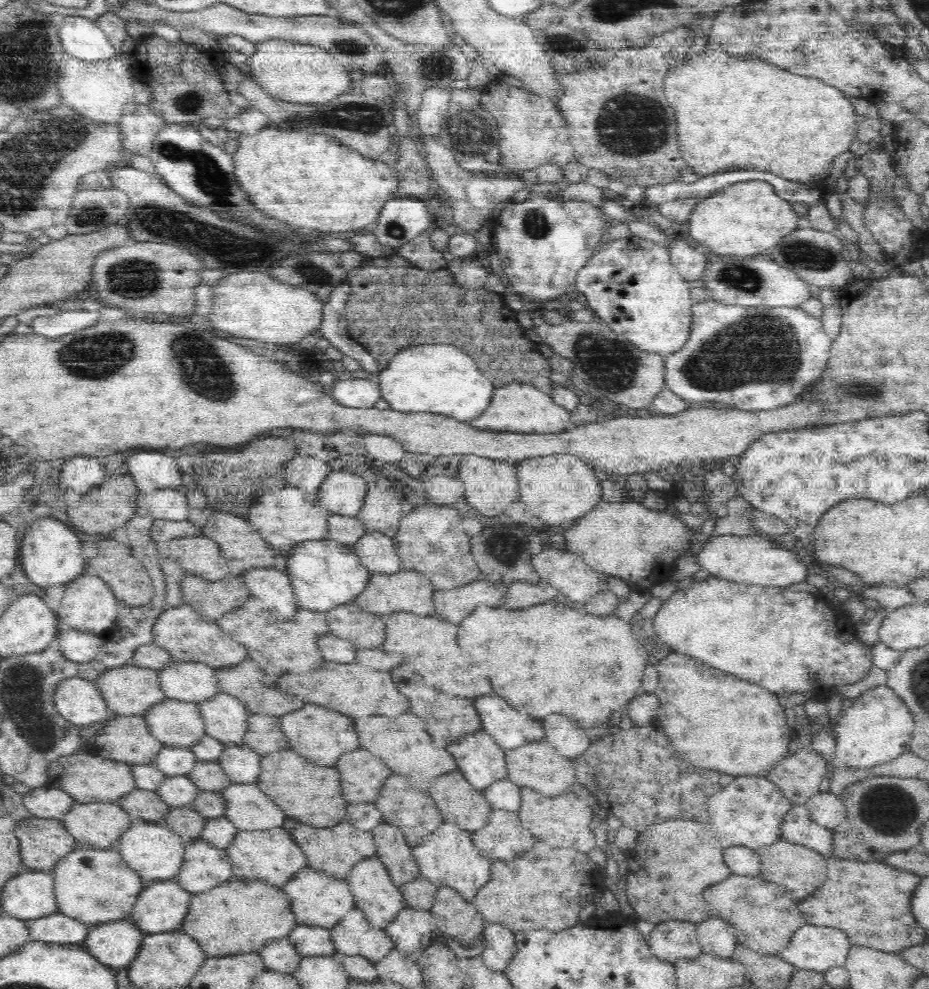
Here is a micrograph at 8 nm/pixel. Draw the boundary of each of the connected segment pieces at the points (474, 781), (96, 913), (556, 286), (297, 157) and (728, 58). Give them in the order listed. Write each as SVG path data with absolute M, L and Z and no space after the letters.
M486 731L464 736L446 748L458 762L458 770L476 790L507 778L505 749Z
M84 846L69 852L52 868L58 912L76 918L88 926L110 920L129 918L134 903L145 887L143 878L132 870L122 855L113 848Z
M545 194L540 196L530 196L523 203L512 203L508 204L504 209L501 210L500 215L496 220L491 221L492 234L494 237L494 252L498 254L500 260L502 260L502 273L501 275L506 282L512 285L514 292L520 296L524 301L549 301L558 299L561 294L567 294L568 291L572 290L577 274L579 270L588 262L589 258L592 258L597 252L597 248L600 247L600 238L602 236L602 227L606 222L606 216L602 209L602 206L594 205L590 202L582 202L580 200L568 200L566 202L561 196L556 198L548 198Z
M267 125L253 135L238 137L238 150L231 156L234 174L240 190L248 194L249 201L282 224L294 224L301 230L319 232L348 232L374 224L387 200L395 197L399 179L391 166L380 159L364 158L355 150L330 140L324 134L312 134L306 130L282 130Z
M706 49L705 53L699 55L697 53L689 54L674 70L668 71L668 74L664 76L662 95L676 112L677 139L686 166L690 166L700 177L716 174L716 172L726 172L726 170L736 170L736 168L754 168L754 170L762 170L762 172L771 172L786 180L798 180L802 184L821 183L830 175L834 158L849 150L852 140L856 137L859 124L855 109L848 97L836 87L820 82L819 78L796 76L796 74L790 74L788 70L780 70L780 68L760 62L759 58L732 56L720 50Z

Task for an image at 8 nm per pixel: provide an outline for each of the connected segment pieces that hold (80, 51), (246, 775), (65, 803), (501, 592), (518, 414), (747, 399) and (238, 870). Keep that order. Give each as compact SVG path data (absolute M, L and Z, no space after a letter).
M67 16L58 21L58 39L67 57L88 62L114 57L117 53L96 21L87 17Z
M228 745L217 758L232 783L254 784L261 770L261 755L244 745Z
M49 785L31 788L22 798L26 815L38 818L60 819L76 804L71 794Z
M486 580L480 582L470 582L466 586L454 588L454 590L444 590L444 592L434 592L434 604L436 604L436 614L440 614L448 622L462 622L478 604L488 604L488 606L502 606L504 596L506 596L506 586L494 588L495 585Z
M514 382L508 386L495 388L488 408L468 423L480 430L546 434L567 430L572 426L574 419L575 417L563 405L554 402L553 397L548 396L544 391L538 390L531 384Z
M702 300L695 302L691 308L692 324L691 331L687 343L677 350L675 353L670 353L664 356L664 380L666 388L672 390L678 396L681 396L687 402L722 402L722 404L732 404L732 406L745 411L750 410L772 410L778 406L786 406L792 404L806 388L810 388L814 384L814 380L818 376L822 376L827 367L828 359L830 358L832 340L826 335L822 328L820 318L808 315L800 307L749 307L740 305L729 305L728 303L718 302L714 300Z
M284 828L239 831L226 852L232 865L233 876L246 880L266 880L274 886L284 886L300 868L306 866L306 856Z

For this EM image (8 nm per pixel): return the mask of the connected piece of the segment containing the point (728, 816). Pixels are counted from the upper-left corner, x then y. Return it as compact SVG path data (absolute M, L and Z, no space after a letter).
M736 776L726 788L709 797L708 823L716 828L720 844L728 846L744 845L757 849L772 844L781 838L780 827L785 814L793 804L783 792L767 777Z

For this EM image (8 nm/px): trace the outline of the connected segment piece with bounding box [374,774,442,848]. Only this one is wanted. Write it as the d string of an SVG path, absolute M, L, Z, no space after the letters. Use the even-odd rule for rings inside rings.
M390 775L374 804L382 812L384 822L390 822L390 824L400 828L406 843L411 848L414 848L428 840L428 836L432 831L436 830L436 826L442 824L442 818L440 818L439 808L434 806L434 801L429 796L429 793L426 794L416 790L407 791L408 785L404 784L404 782L408 782L408 778L404 778L403 775Z

